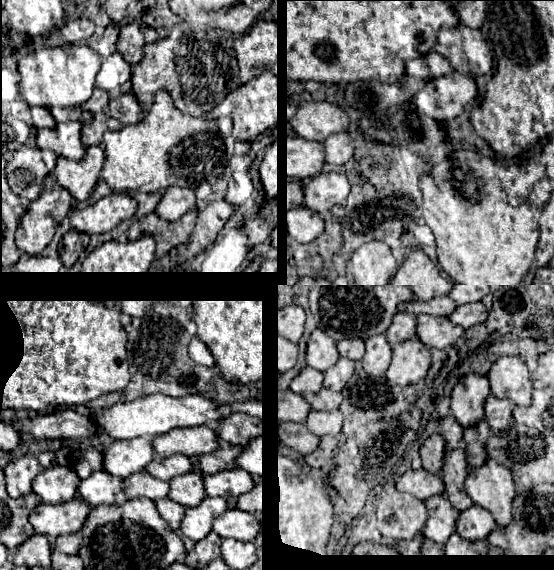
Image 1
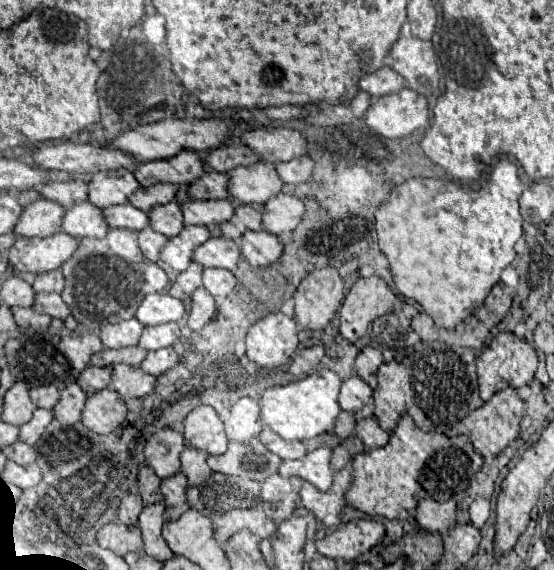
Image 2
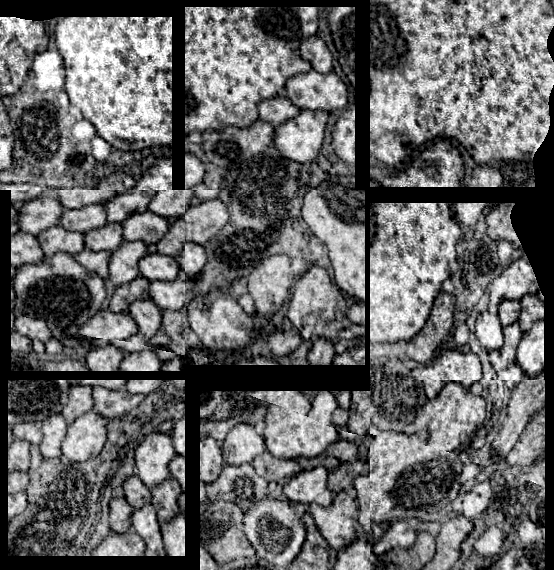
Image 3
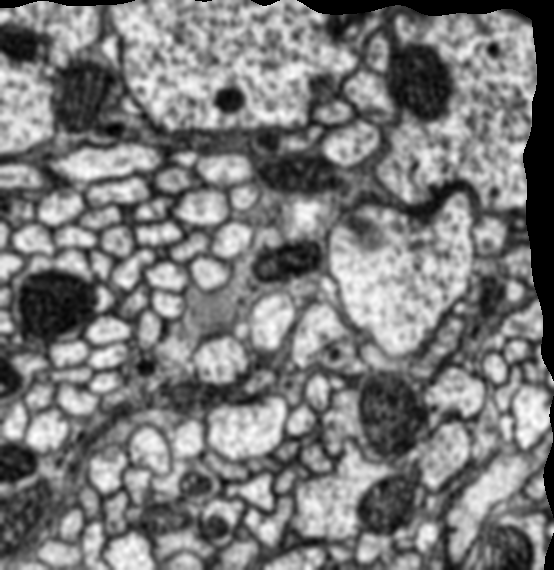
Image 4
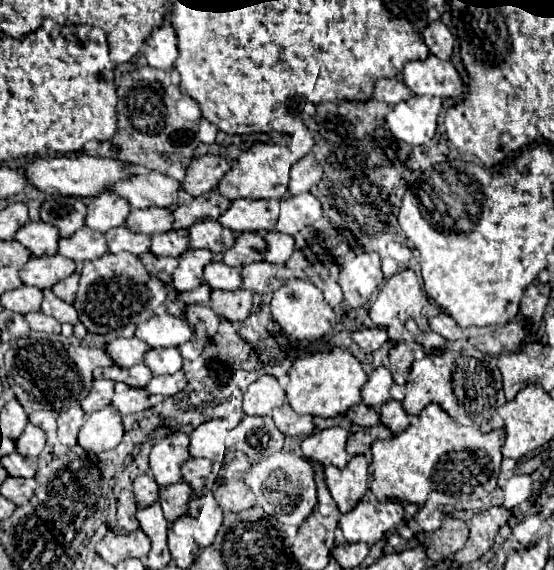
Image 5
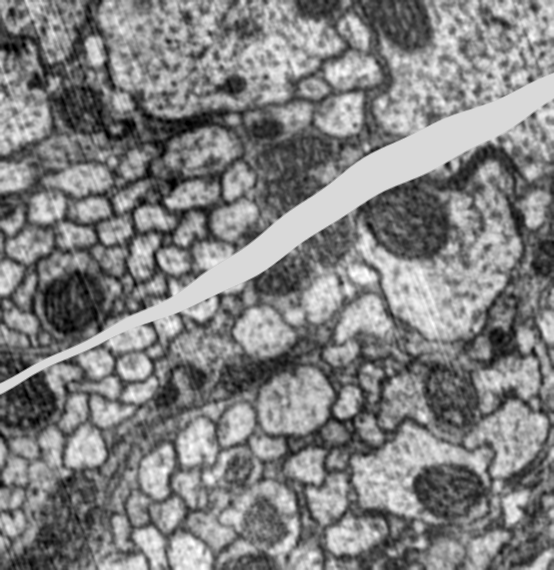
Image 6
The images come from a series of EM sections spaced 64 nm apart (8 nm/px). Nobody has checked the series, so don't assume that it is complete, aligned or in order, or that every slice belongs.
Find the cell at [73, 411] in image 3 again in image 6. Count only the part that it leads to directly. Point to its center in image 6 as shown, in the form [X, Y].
[78, 406]

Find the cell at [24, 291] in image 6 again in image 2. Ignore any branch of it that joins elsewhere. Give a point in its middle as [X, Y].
[52, 282]

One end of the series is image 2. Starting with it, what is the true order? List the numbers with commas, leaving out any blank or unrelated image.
2, 4, 1, 3, 5, 6

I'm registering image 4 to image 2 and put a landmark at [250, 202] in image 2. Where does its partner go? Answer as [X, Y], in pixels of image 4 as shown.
[206, 227]

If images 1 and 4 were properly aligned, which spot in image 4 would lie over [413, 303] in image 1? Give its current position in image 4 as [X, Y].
[46, 370]

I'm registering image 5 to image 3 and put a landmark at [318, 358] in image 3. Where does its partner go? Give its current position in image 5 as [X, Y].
[397, 364]

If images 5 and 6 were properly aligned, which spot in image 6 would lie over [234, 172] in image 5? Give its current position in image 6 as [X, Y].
[177, 154]

